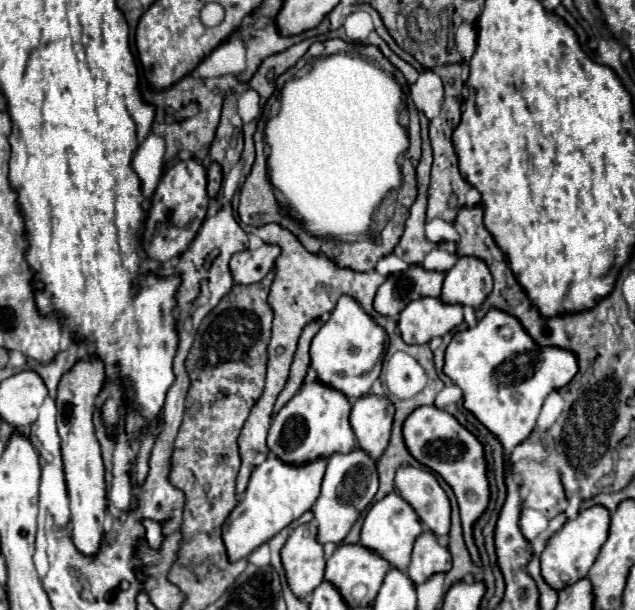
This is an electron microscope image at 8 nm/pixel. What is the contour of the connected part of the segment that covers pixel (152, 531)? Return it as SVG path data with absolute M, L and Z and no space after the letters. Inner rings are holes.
M149 518L141 520L143 528L145 528L145 542L151 550L161 550L163 544L163 522L155 522Z

